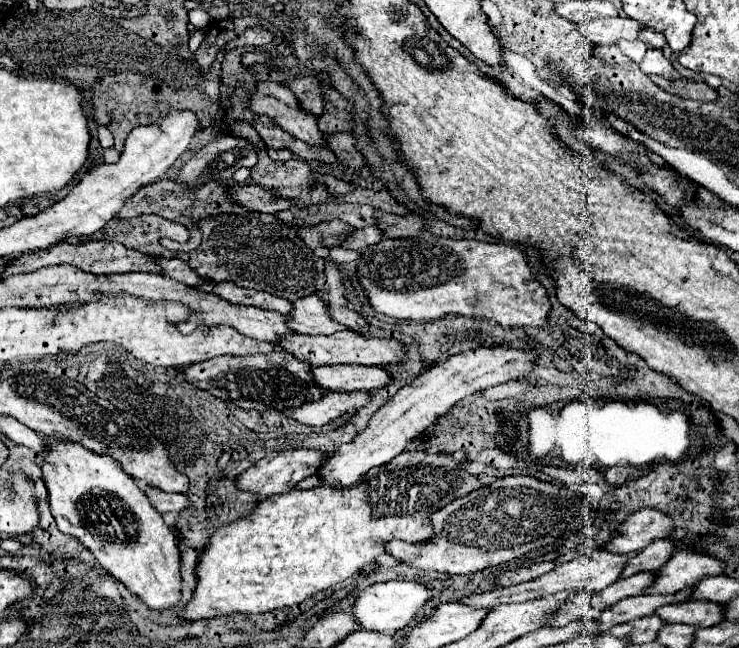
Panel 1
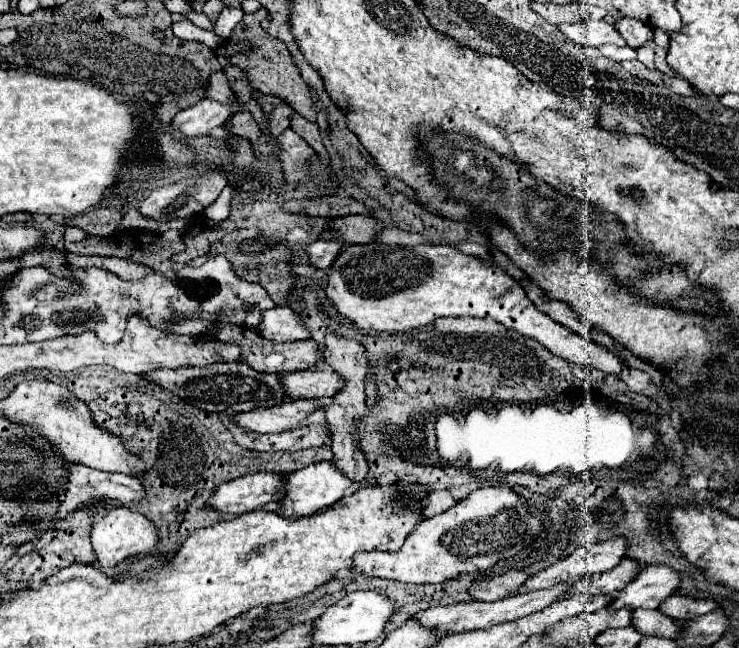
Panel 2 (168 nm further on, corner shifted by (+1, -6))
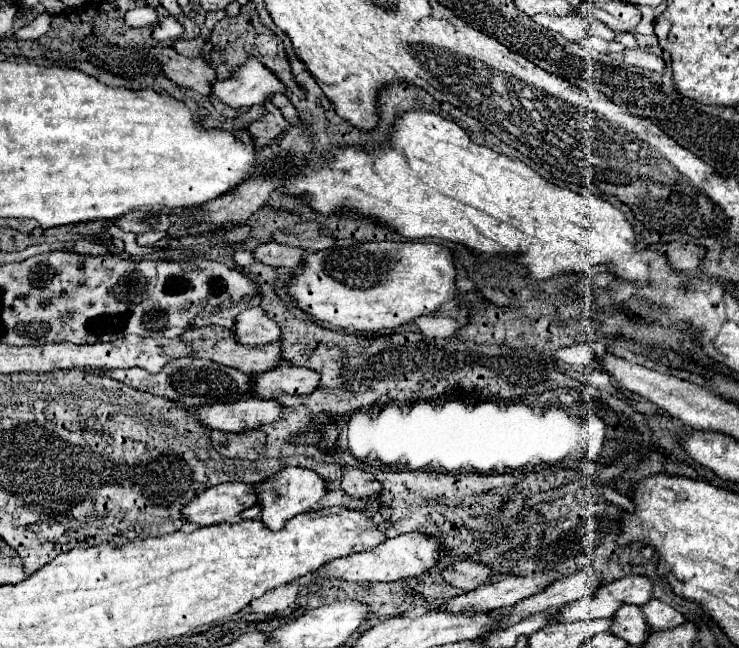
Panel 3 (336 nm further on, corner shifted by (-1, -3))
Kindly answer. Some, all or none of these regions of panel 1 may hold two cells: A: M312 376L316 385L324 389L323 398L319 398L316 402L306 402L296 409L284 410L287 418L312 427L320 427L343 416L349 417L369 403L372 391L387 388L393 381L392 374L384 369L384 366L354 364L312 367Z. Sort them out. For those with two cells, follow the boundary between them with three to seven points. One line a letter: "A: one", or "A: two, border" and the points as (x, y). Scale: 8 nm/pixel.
A: two, border (324, 392), (360, 389), (371, 392)

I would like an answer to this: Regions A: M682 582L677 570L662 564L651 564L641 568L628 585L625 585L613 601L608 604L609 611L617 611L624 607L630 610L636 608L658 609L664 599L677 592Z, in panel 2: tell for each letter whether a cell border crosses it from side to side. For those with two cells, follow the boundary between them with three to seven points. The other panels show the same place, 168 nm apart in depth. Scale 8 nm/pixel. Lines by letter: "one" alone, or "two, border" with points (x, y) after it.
A: one

